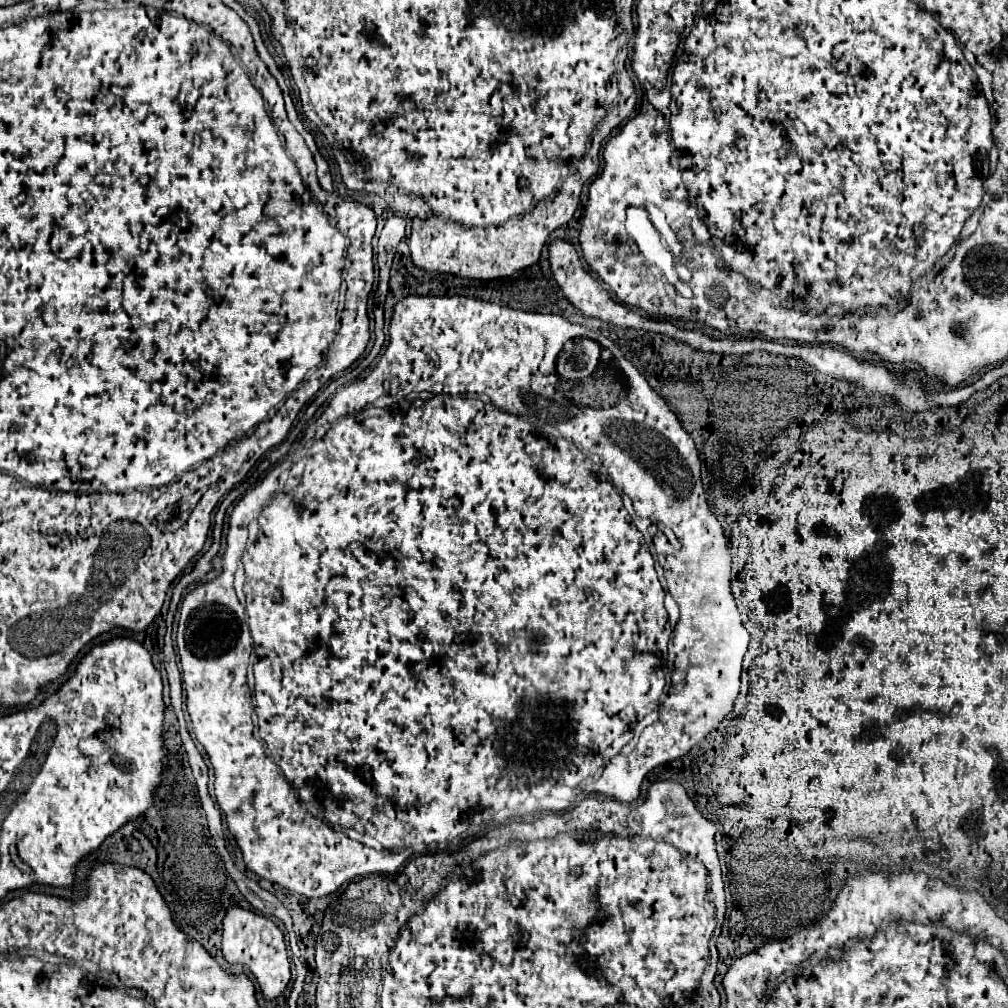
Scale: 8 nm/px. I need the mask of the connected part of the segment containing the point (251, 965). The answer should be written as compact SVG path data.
M231 905L225 911L223 955L229 963L241 963L247 971L251 971L267 999L279 997L291 979L291 965L289 965L281 929L267 915L261 915L253 909L243 909L239 905Z

